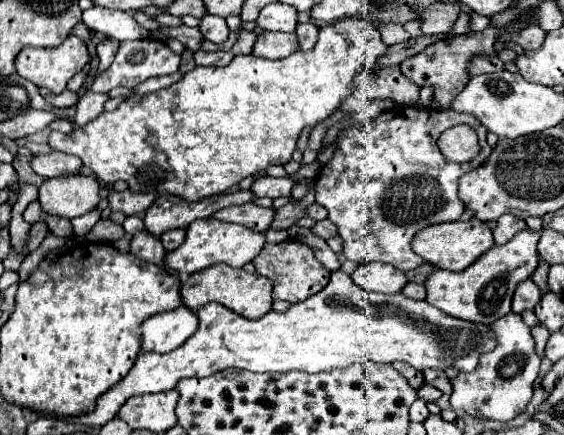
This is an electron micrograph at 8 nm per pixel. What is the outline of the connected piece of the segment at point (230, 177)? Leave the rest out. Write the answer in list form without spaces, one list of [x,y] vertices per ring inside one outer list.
[[[357,16],[341,18],[323,26],[317,44],[307,52],[297,50],[281,60],[263,60],[253,54],[241,54],[223,68],[195,68],[165,90],[145,94],[143,98],[127,98],[117,110],[103,112],[85,128],[73,130],[69,136],[51,132],[49,146],[79,156],[105,184],[125,180],[129,190],[155,190],[159,194],[165,190],[187,202],[197,202],[207,196],[223,194],[245,176],[253,176],[257,170],[267,170],[271,164],[287,164],[291,154],[297,150],[301,132],[313,128],[339,110],[341,102],[353,94],[355,76],[361,74],[361,70],[373,70],[385,54],[387,46],[371,22]]]

